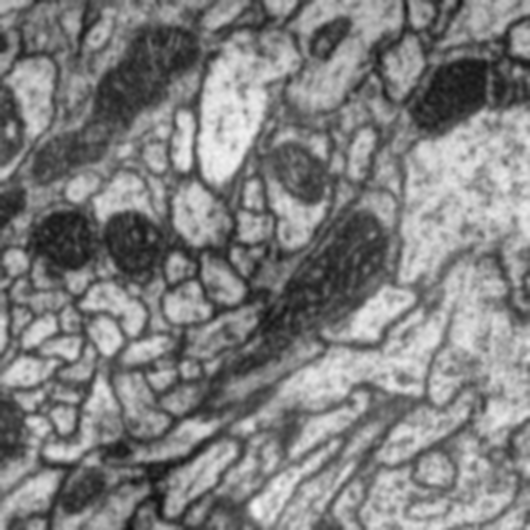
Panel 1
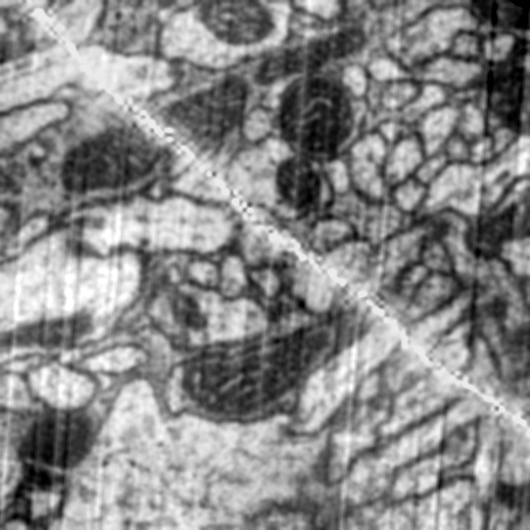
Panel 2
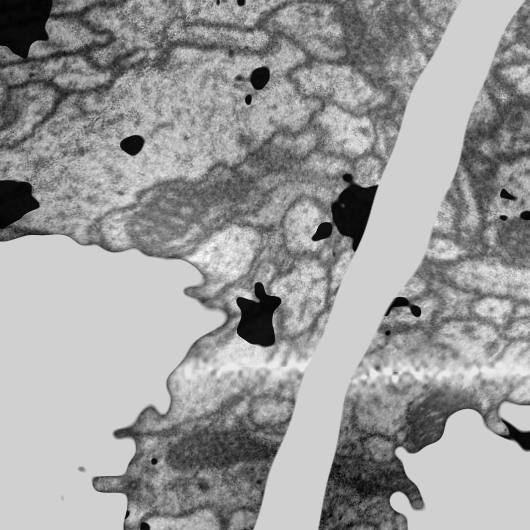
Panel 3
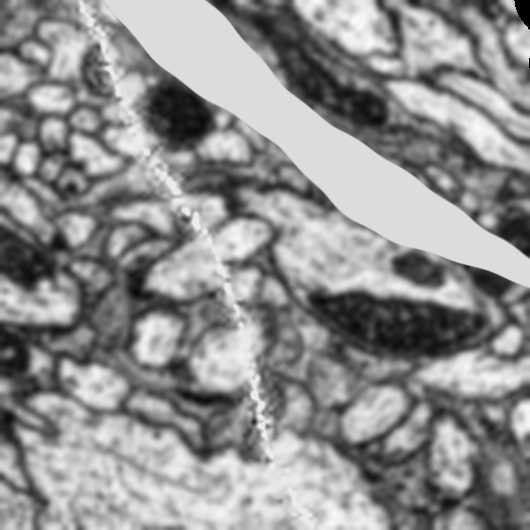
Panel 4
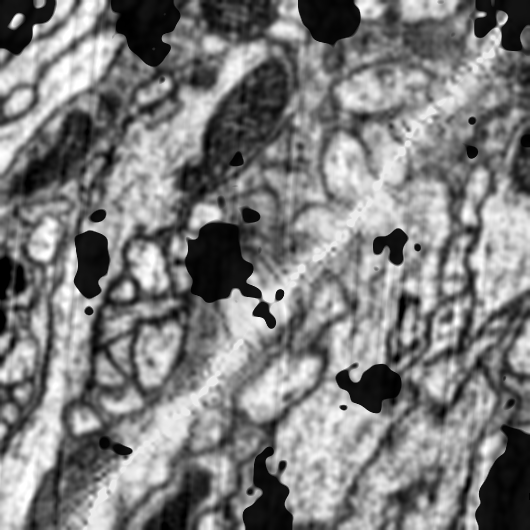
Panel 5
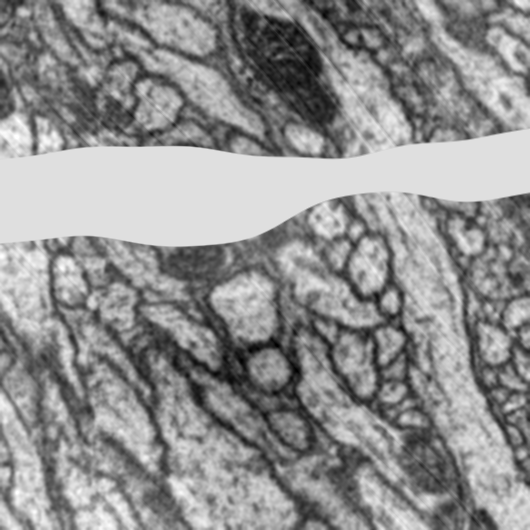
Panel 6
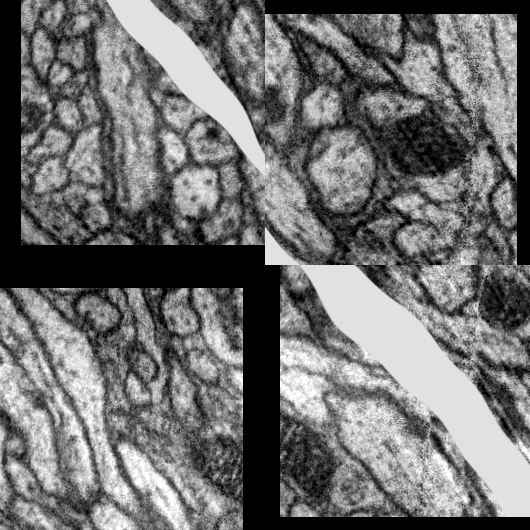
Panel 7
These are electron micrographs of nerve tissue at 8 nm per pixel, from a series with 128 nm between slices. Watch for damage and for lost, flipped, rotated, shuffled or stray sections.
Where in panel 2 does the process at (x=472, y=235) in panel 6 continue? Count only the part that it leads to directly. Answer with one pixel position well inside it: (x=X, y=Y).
(x=270, y=172)

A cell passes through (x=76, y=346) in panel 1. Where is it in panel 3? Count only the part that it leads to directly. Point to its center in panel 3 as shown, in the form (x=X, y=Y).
(x=476, y=340)

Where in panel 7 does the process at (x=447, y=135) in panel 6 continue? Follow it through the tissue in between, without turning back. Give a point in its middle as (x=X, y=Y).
(x=102, y=314)

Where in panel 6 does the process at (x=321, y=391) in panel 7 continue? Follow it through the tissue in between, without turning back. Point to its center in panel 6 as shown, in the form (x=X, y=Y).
(x=170, y=26)

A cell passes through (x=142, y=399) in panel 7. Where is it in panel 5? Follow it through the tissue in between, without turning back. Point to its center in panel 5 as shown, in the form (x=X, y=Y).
(x=150, y=94)

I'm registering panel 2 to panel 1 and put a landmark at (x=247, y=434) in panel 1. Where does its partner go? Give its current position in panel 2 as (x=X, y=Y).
(x=456, y=341)

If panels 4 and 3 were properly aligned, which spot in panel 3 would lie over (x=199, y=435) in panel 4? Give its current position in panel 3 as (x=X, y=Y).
(x=215, y=172)

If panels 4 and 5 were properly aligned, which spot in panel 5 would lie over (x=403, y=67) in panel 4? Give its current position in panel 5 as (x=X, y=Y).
(x=31, y=77)

